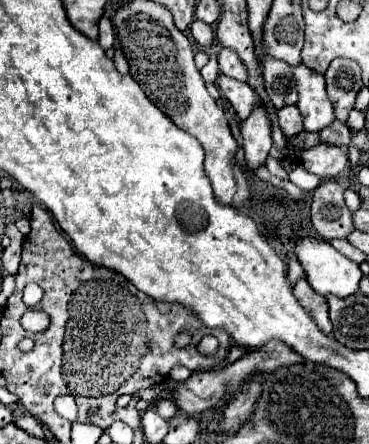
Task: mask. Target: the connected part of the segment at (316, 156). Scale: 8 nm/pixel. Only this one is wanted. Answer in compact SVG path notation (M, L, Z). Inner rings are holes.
M318 144L314 148L304 150L300 154L300 162L312 174L318 174L322 178L334 178L346 168L348 152L344 152L340 146Z

